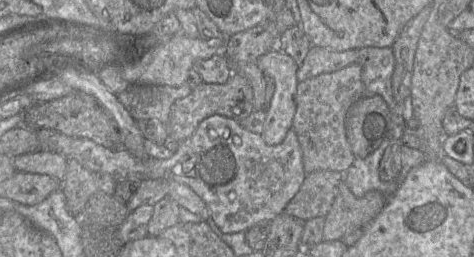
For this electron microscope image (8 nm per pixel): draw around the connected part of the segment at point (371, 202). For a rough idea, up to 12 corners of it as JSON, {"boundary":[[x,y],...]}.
{"boundary":[[342,183],[325,216],[322,241],[368,225],[388,199],[356,197]]}

